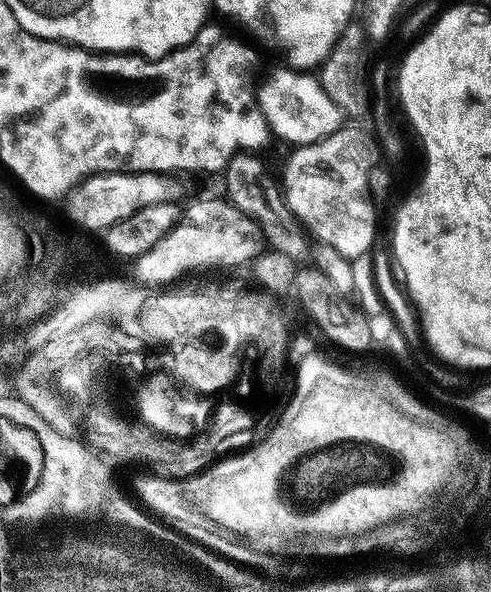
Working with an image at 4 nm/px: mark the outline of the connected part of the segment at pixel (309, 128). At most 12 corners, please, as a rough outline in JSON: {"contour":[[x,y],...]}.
{"contour":[[285,68],[257,87],[271,131],[323,142],[346,116],[313,73]]}

